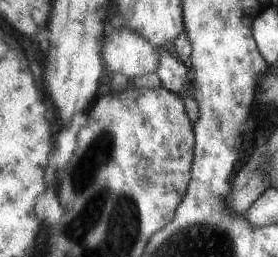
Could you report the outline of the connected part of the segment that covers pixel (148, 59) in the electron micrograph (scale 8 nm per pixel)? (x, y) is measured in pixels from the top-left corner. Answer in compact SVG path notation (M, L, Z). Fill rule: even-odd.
M122 26L104 38L104 64L112 76L122 74L132 80L156 70L158 50L154 50L154 46L144 42L144 38L134 34L130 28Z

